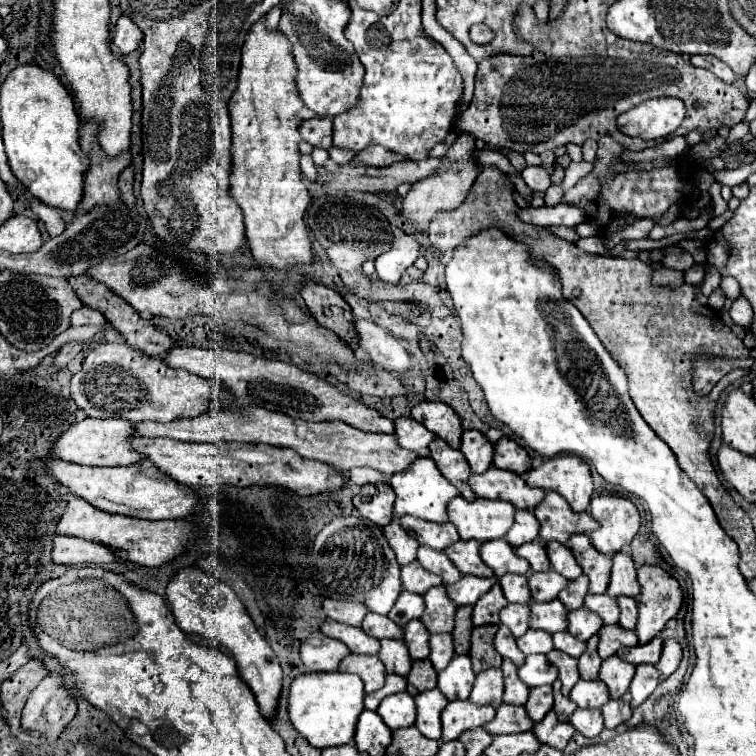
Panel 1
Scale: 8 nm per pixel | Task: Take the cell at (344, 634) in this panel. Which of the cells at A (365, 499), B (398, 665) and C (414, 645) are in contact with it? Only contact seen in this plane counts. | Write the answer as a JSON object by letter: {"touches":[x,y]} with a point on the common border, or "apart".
{"A":"apart","B":{"touches":[379,647]},"C":"apart"}

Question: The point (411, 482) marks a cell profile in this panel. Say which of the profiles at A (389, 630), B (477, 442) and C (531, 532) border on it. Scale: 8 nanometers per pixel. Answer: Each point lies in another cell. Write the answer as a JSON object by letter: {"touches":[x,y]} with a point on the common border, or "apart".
{"A":"apart","B":"apart","C":"apart"}

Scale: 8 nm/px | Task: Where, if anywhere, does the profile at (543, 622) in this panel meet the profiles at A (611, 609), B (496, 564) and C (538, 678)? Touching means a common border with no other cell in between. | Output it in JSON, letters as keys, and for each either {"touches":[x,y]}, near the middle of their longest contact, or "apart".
{"A":"apart","B":"apart","C":"apart"}

